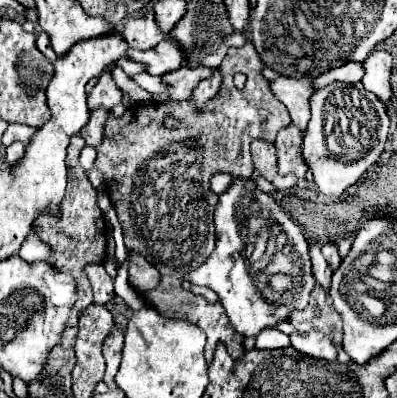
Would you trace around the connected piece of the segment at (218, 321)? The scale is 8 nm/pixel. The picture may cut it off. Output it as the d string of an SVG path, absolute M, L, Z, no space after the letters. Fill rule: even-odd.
M244 29L244 35L246 35L246 45L232 47L220 65L223 82L218 94L205 104L205 106L212 107L210 110L204 108L203 113L200 114L200 109L192 105L192 101L182 101L182 103L170 103L170 105L168 103L138 103L138 105L128 107L122 117L114 117L112 113L108 113L108 119L104 123L104 137L102 137L102 143L96 147L98 155L94 161L96 169L102 171L104 175L108 197L122 225L126 249L144 255L160 271L160 285L144 293L146 303L168 319L184 319L184 321L198 325L208 337L206 351L204 351L204 357L208 363L212 361L218 343L226 345L228 355L232 359L240 359L244 355L244 349L242 349L244 337L232 329L224 313L224 307L208 303L206 299L196 299L190 291L182 289L182 281L180 281L180 277L186 271L196 269L200 263L204 263L214 249L212 215L218 203L218 195L210 191L208 181L218 171L230 173L230 175L242 175L244 179L252 177L254 167L250 159L250 143L254 139L274 141L276 133L284 129L284 125L290 123L290 115L286 107L274 97L274 93L270 91L270 83L260 75L264 65L250 43L250 29ZM236 73L246 75L246 85L242 90L237 89L234 84ZM166 117L176 119L176 125L172 129L164 125Z

